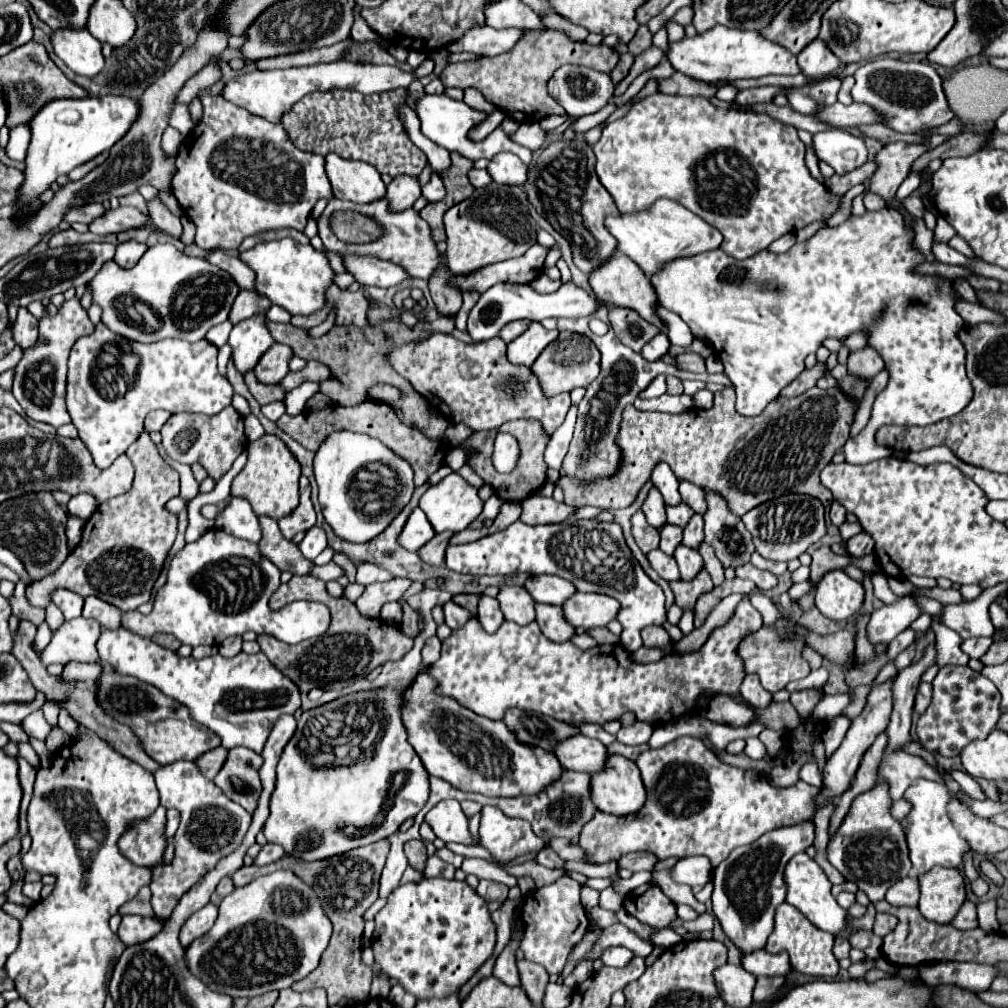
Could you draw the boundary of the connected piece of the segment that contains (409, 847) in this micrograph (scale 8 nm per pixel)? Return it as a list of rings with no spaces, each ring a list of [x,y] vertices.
[[[409,840],[405,844],[405,854],[409,858],[409,864],[423,874],[425,870],[425,862],[427,862],[427,850],[425,850],[425,844],[423,840]]]

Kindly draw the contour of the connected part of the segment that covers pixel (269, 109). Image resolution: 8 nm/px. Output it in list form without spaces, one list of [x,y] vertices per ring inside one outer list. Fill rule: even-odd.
[[[427,58],[413,74],[399,70],[397,66],[377,66],[377,64],[355,64],[349,60],[339,60],[331,64],[313,64],[301,68],[287,68],[287,70],[253,70],[247,74],[239,74],[225,82],[221,92],[231,104],[249,110],[255,116],[267,118],[267,122],[281,124],[281,116],[291,110],[295,102],[299,102],[305,94],[311,92],[327,92],[335,88],[357,90],[361,94],[381,94],[395,88],[407,88],[415,78],[427,76],[433,72],[433,62]]]

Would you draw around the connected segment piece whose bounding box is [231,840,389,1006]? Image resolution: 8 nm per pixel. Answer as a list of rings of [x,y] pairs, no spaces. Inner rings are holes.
[[[379,840],[379,842],[373,842],[369,846],[355,848],[343,856],[335,856],[335,858],[319,860],[319,862],[305,862],[305,868],[303,868],[301,860],[295,862],[291,856],[287,856],[275,864],[267,864],[261,868],[259,866],[243,866],[231,876],[235,886],[245,886],[255,876],[271,874],[271,872],[281,870],[281,868],[291,868],[309,886],[317,886],[317,892],[321,894],[323,908],[333,922],[333,936],[331,936],[329,948],[325,950],[325,954],[321,958],[319,970],[309,974],[305,980],[293,984],[295,992],[323,988],[327,992],[329,1006],[335,1006],[341,998],[359,1000],[359,1002],[367,1000],[369,986],[371,986],[371,968],[361,962],[361,936],[363,936],[363,926],[365,926],[363,914],[377,900],[379,876],[381,876],[381,870],[385,866],[387,854],[389,854],[389,840]]]

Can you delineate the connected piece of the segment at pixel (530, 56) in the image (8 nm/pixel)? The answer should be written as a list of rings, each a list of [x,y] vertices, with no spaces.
[[[527,30],[527,34],[519,40],[515,50],[495,58],[479,58],[469,62],[458,62],[445,66],[439,76],[445,88],[477,88],[501,112],[509,112],[507,116],[517,122],[537,122],[551,114],[565,114],[561,106],[555,106],[555,100],[547,92],[547,80],[553,72],[563,64],[579,64],[589,66],[599,72],[611,72],[619,60],[619,52],[615,48],[607,48],[605,44],[589,46],[587,42],[575,42],[561,30]]]

